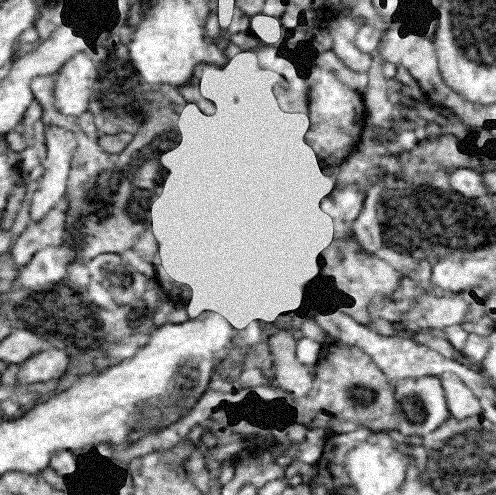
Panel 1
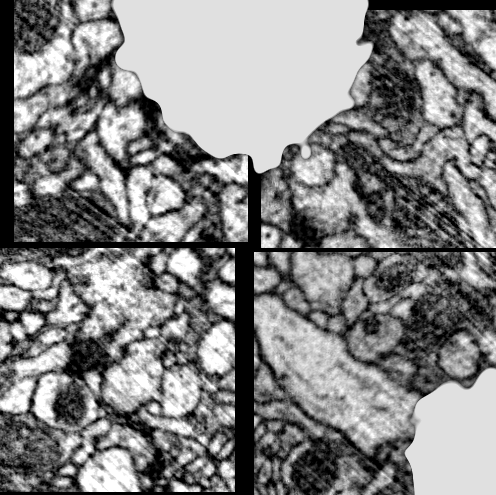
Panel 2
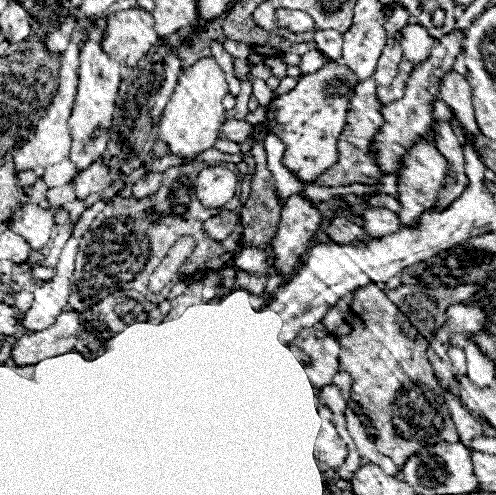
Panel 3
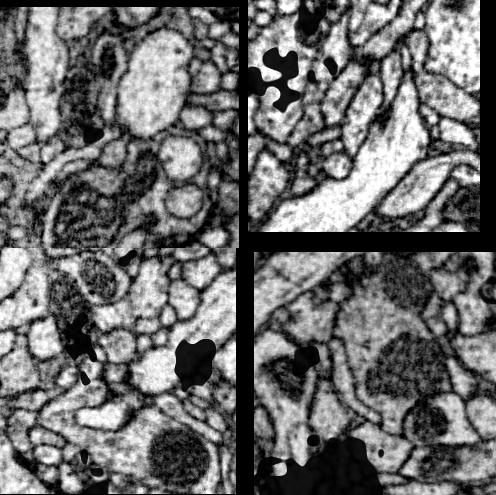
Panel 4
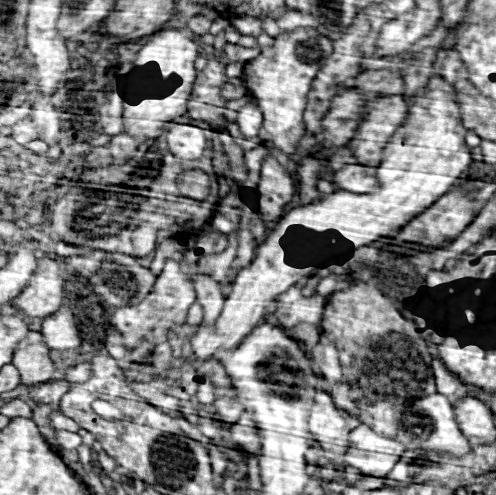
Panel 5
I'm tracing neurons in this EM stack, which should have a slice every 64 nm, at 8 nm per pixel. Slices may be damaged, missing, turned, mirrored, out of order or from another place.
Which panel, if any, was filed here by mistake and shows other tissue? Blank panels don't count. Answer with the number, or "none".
none

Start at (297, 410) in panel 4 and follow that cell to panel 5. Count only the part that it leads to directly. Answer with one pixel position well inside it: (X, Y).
(276, 381)

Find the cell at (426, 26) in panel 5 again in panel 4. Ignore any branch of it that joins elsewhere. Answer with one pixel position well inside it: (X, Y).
(377, 17)

